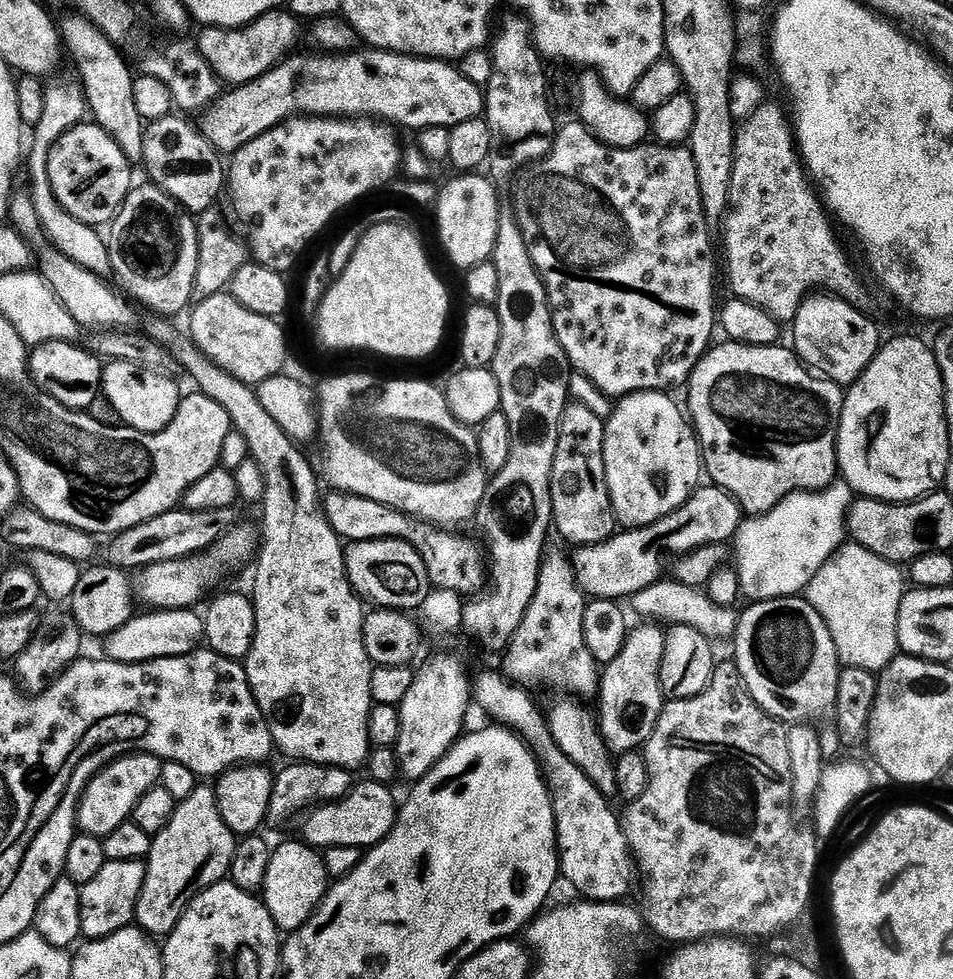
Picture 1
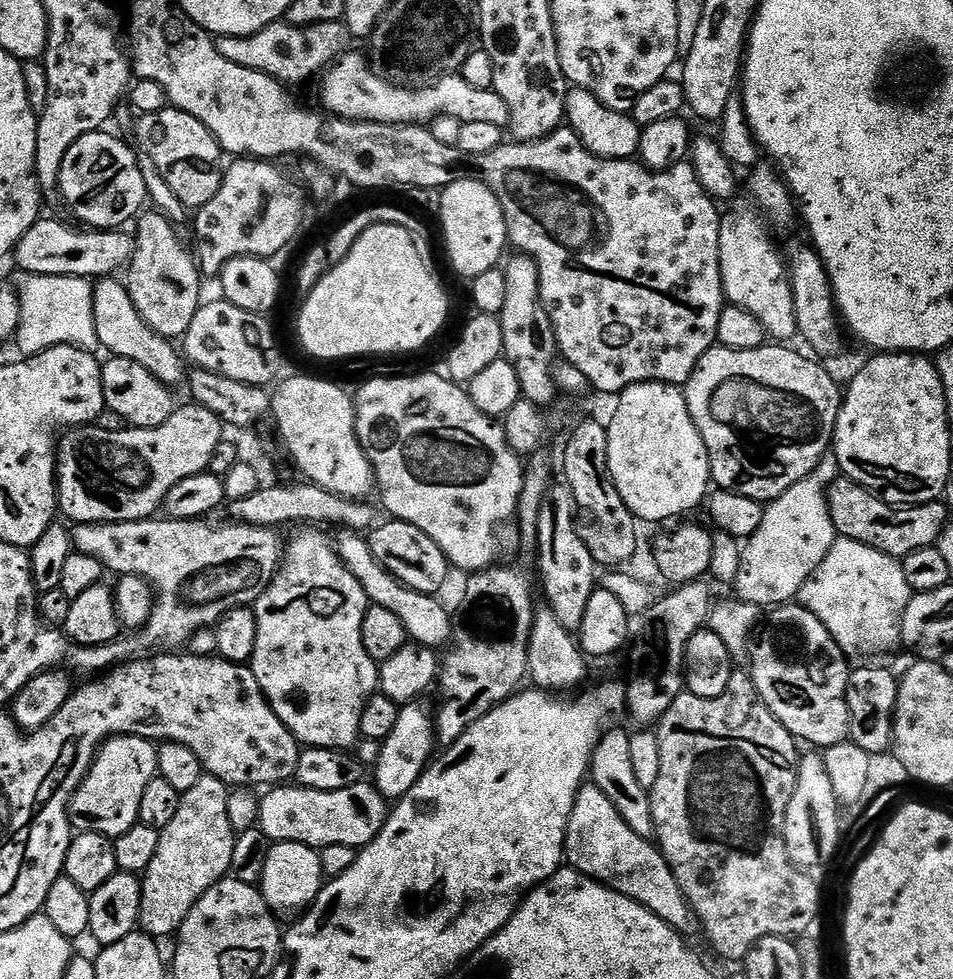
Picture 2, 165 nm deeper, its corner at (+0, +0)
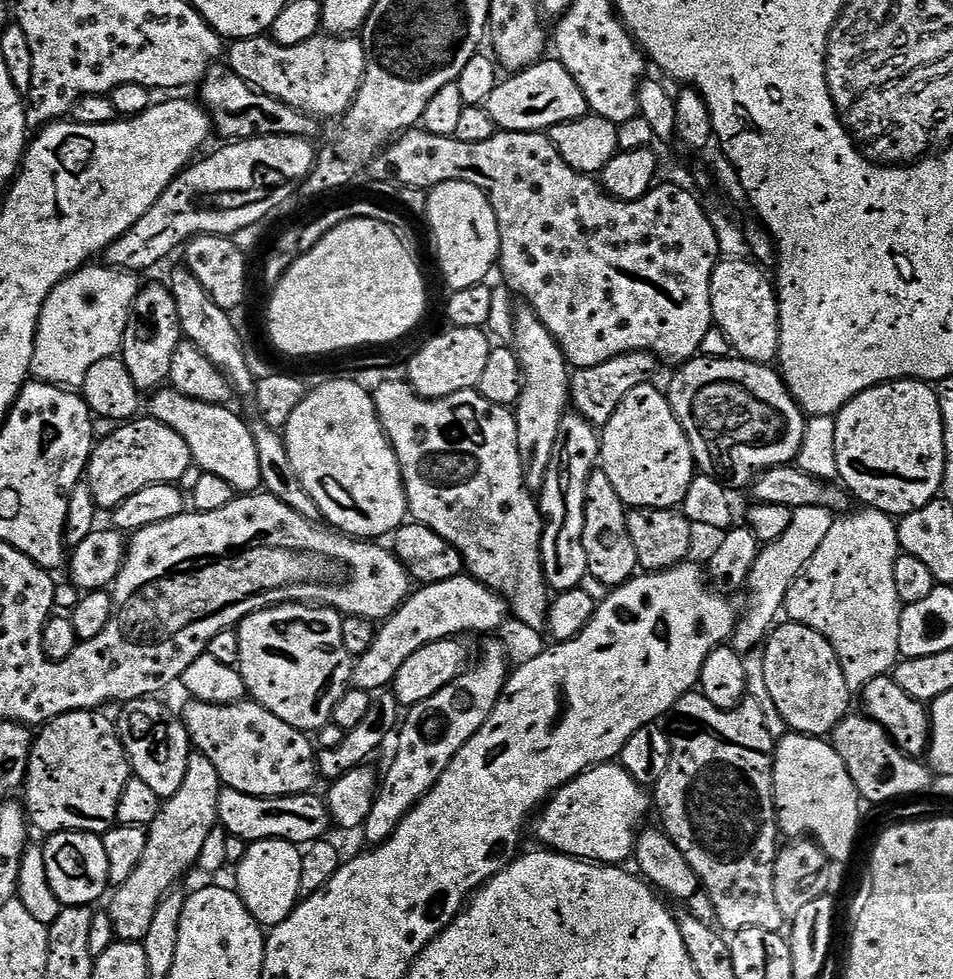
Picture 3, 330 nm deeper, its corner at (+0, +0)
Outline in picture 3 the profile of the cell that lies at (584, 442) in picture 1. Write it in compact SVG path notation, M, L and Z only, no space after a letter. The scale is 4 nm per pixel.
M593 470L586 482L582 546L588 559L588 574L598 578L609 590L625 584L638 572L638 554L634 554L634 542L630 542L628 513L610 478L606 478L603 470Z

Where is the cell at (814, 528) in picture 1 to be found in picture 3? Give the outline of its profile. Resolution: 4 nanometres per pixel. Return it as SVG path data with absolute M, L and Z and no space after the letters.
M824 508L795 509L790 518L790 526L786 526L786 534L782 534L782 538L778 538L773 544L761 547L748 576L748 609L742 612L742 623L734 633L735 639L749 640L752 646L756 646L769 635L770 629L777 623L776 615L781 615L790 586L800 577L800 571L810 562L810 558L814 558L814 550L822 546L822 538L830 534L833 519L833 513Z

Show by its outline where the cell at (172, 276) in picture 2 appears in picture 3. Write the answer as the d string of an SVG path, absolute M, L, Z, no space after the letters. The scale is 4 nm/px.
M145 283L132 303L132 313L124 331L122 359L128 365L130 378L142 394L152 394L168 384L170 358L182 343L178 306L172 297L171 287L164 284Z

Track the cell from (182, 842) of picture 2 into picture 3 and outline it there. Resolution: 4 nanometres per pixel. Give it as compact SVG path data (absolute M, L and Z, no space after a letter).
M189 751L186 778L182 778L178 794L167 797L161 803L158 818L154 818L147 829L148 841L142 862L138 862L134 874L130 874L130 878L126 878L126 882L119 884L111 893L112 905L107 905L106 911L112 917L117 941L143 942L146 934L150 934L150 922L154 922L154 914L164 897L179 885L176 883L191 868L197 867L206 838L218 827L221 787L220 775L218 770L214 770L214 762L210 762L206 754Z

